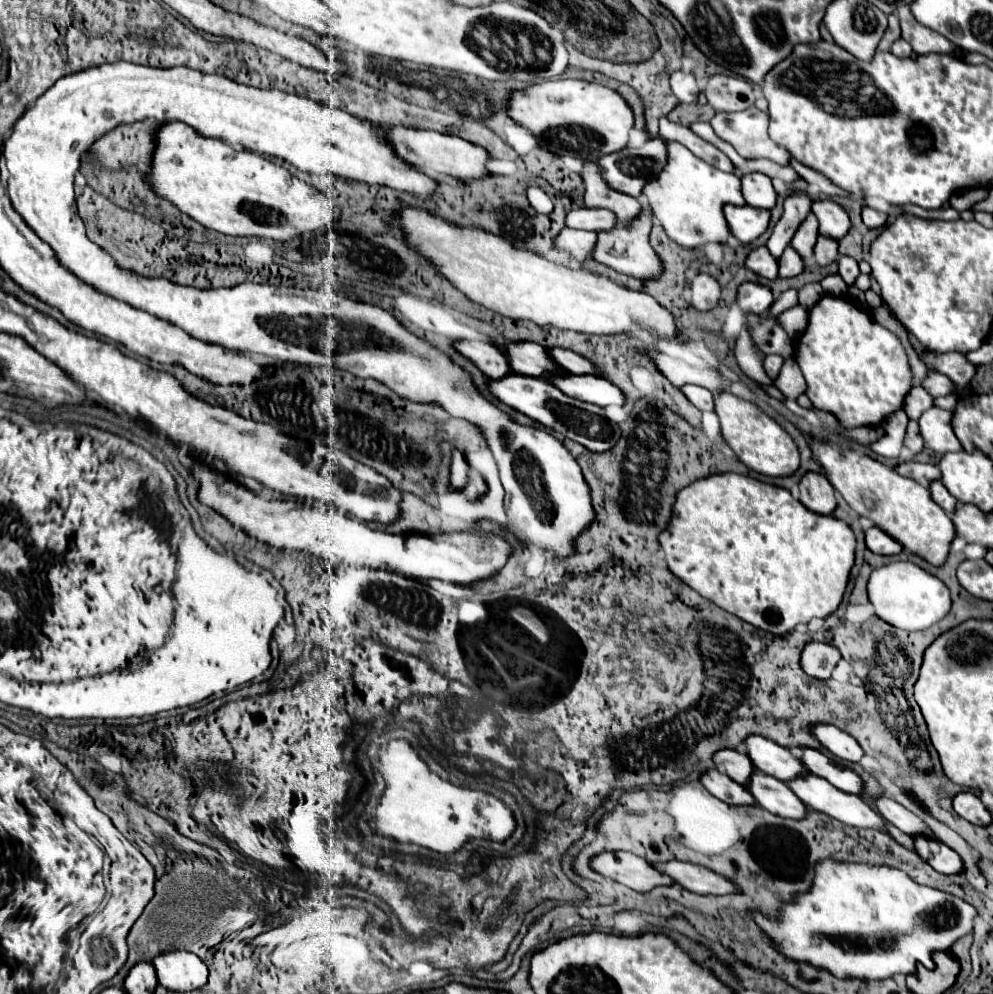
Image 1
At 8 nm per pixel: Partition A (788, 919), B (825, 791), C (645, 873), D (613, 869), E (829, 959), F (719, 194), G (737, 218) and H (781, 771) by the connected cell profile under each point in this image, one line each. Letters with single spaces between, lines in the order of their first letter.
A E
B
C D
F
G
H

